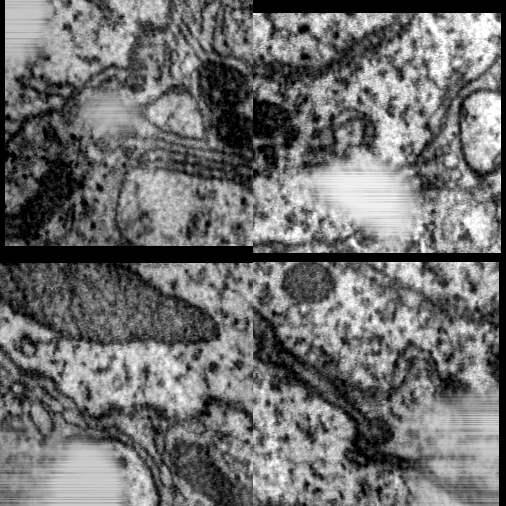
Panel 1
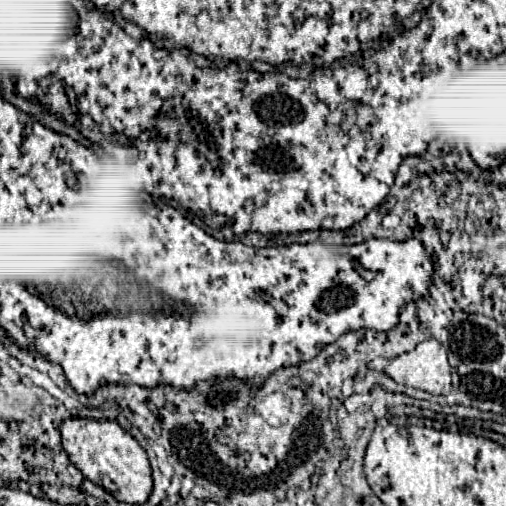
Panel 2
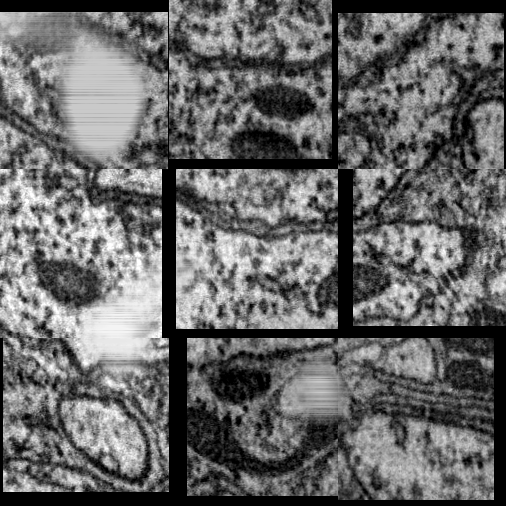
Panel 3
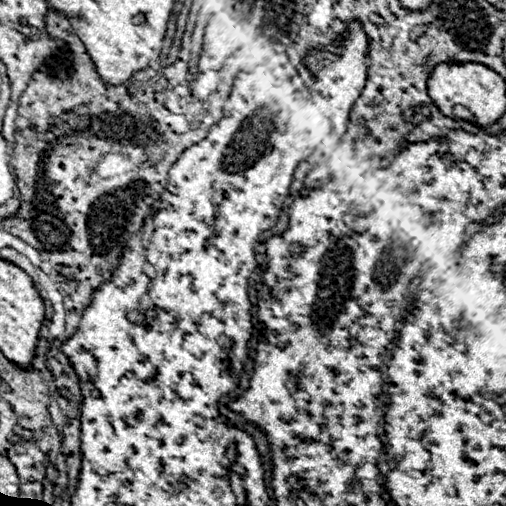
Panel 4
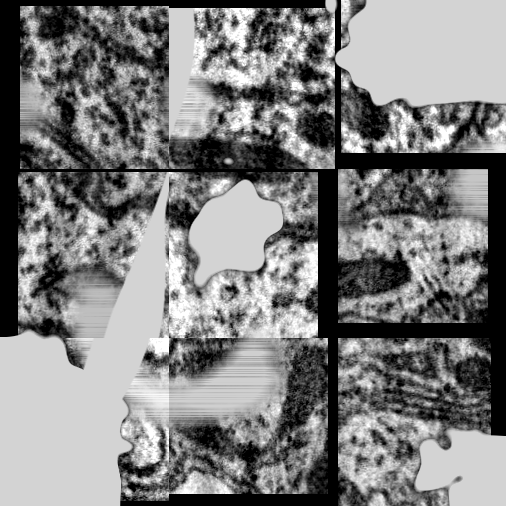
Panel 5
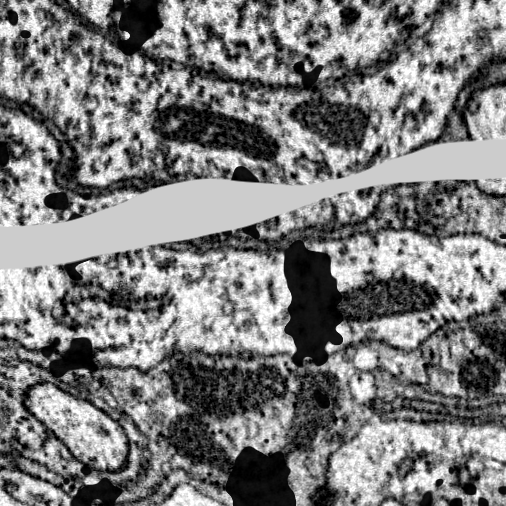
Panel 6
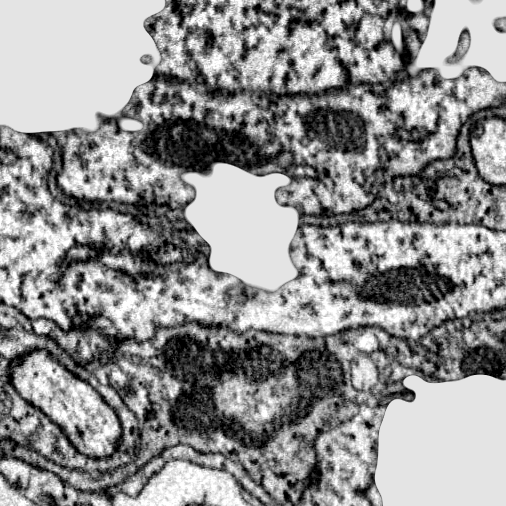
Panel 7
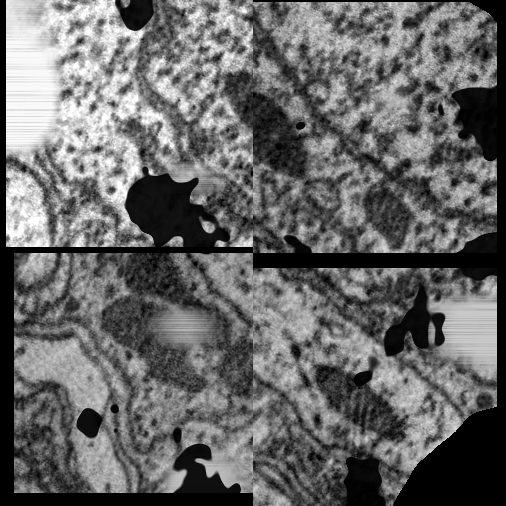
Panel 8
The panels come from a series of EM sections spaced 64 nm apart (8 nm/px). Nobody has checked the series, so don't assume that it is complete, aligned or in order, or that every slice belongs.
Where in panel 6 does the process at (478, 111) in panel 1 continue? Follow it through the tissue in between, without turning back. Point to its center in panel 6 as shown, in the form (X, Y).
(498, 131)

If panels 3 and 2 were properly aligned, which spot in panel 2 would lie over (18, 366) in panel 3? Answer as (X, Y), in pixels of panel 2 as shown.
(15, 380)

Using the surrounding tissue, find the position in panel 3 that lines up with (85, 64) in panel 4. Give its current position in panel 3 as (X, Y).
(338, 468)

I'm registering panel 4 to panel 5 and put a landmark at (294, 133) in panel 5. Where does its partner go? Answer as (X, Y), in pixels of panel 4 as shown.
(374, 278)

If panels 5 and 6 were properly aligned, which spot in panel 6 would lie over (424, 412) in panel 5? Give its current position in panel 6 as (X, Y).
(429, 422)

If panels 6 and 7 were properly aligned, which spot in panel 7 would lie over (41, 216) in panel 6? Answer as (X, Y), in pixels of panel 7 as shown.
(42, 229)

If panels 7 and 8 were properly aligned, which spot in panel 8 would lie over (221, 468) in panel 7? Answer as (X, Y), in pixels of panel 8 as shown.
(105, 386)

